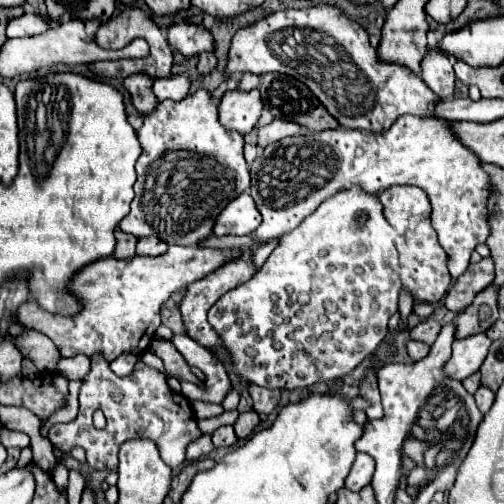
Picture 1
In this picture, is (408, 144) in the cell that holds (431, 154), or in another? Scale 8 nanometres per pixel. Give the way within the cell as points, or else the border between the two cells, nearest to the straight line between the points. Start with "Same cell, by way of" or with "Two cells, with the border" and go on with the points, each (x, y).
Same cell, by way of (416, 148)

